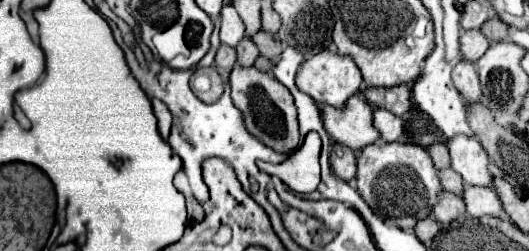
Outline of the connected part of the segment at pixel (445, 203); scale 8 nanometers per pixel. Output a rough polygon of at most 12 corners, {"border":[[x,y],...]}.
{"border":[[442,191],[434,217],[448,229],[454,219],[464,219],[462,197]]}

